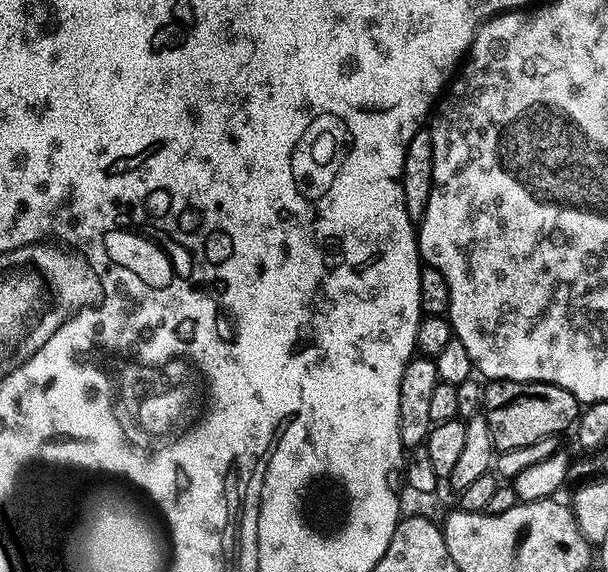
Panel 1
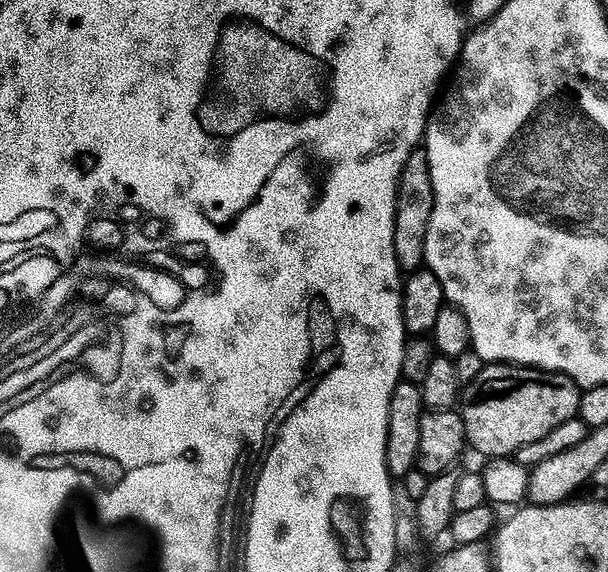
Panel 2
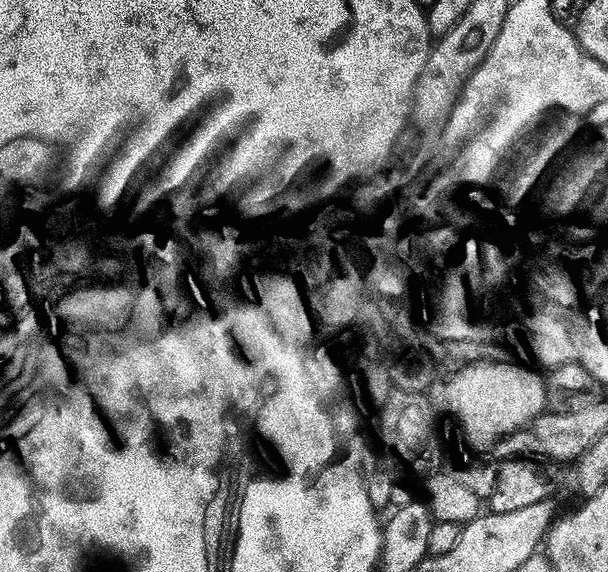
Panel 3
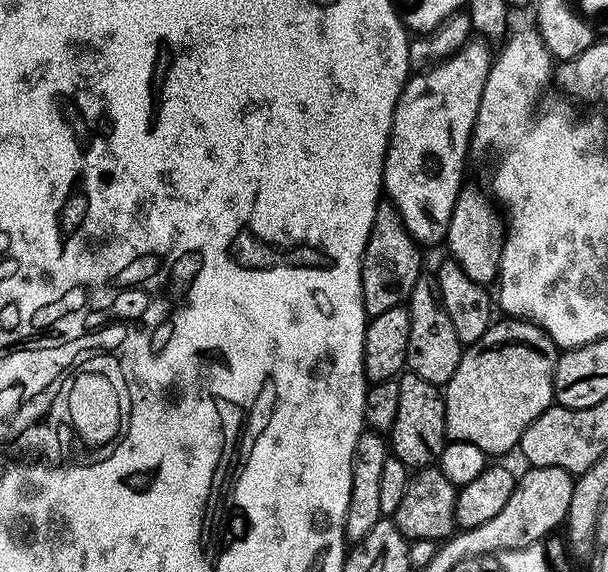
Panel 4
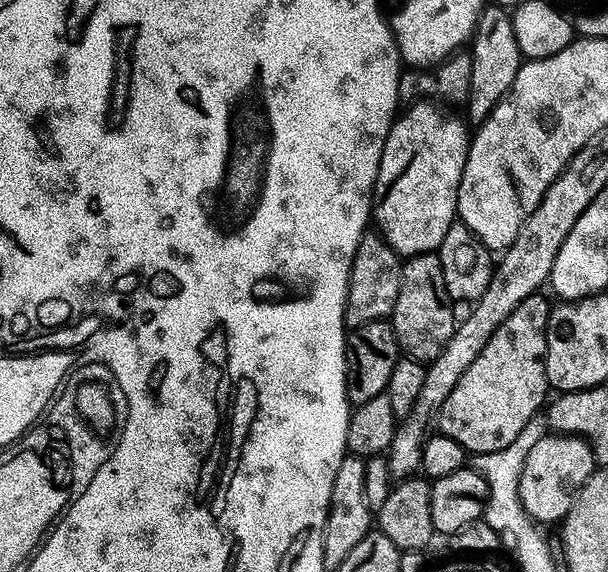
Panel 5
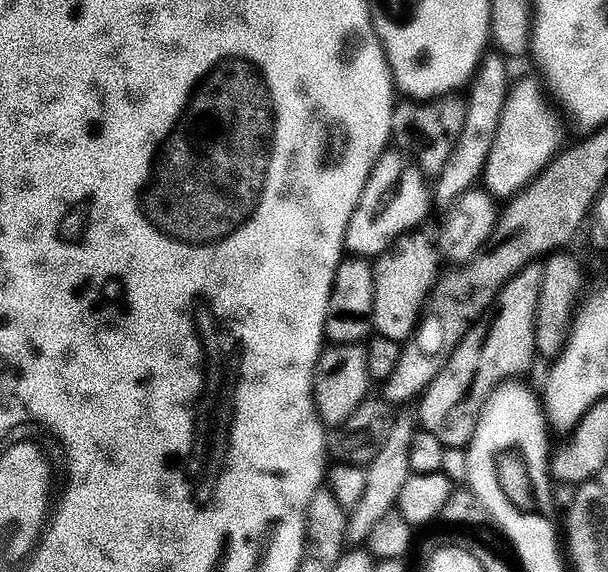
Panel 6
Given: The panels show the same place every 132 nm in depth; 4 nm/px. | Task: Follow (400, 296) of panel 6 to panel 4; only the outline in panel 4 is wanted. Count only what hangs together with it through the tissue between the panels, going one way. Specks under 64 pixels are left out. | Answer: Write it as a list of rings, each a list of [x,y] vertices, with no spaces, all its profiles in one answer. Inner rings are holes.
[[[420,275],[418,282],[414,282],[414,290],[408,295],[406,307],[410,314],[407,371],[437,386],[448,384],[450,378],[454,378],[454,370],[458,370],[462,345],[458,334],[454,334],[454,322],[450,322],[450,314],[446,314],[435,275]]]

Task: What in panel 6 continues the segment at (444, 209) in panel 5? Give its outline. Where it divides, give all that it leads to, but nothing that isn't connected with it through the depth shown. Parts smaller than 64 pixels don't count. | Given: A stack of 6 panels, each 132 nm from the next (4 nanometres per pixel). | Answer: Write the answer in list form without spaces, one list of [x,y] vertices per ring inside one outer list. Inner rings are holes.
[[[386,150],[377,158],[366,178],[366,186],[346,226],[344,247],[349,253],[365,258],[379,256],[398,237],[419,229],[423,225],[420,223],[428,216],[428,207],[430,209],[433,207],[430,184],[420,167],[403,151],[392,151]]]

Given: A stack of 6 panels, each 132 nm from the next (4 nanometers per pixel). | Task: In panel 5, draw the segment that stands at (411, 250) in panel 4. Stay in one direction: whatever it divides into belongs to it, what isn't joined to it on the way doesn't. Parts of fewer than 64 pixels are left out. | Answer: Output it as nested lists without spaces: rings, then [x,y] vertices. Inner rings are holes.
[[[366,234],[358,242],[358,250],[348,271],[348,293],[344,303],[344,326],[351,330],[375,320],[391,317],[400,289],[401,257],[379,234]]]

